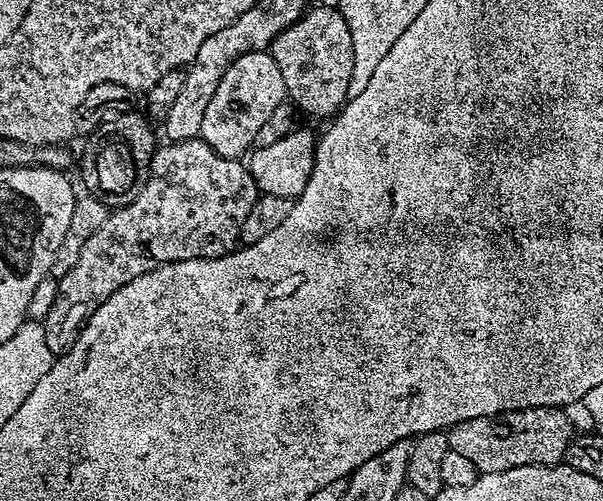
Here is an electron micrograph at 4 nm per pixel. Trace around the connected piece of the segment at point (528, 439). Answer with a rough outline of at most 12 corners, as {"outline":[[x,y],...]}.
{"outline":[[519,407],[447,428],[480,475],[554,467],[569,412]]}

